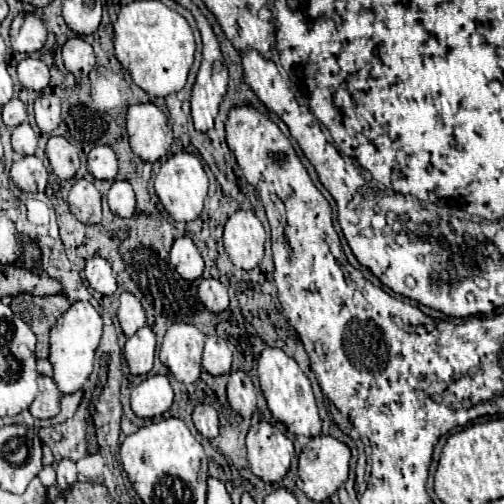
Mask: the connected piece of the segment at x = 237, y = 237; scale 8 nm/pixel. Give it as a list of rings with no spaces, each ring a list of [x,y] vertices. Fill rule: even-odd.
[[[236,211],[224,227],[224,249],[238,269],[254,269],[264,255],[264,227],[254,211]]]

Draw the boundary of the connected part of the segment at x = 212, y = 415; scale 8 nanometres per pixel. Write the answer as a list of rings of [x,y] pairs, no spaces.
[[[196,405],[194,413],[192,413],[192,421],[196,431],[206,437],[206,439],[214,439],[218,437],[218,413],[214,407],[210,405]]]

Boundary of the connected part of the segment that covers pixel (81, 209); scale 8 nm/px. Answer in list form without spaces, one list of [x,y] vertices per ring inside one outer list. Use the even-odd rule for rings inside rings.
[[[78,179],[70,189],[70,211],[82,223],[100,223],[102,221],[102,197],[98,189],[86,179]]]

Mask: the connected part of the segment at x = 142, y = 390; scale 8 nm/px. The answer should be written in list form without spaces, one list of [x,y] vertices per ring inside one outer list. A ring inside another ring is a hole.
[[[150,375],[138,387],[132,389],[132,411],[136,417],[148,419],[162,415],[170,409],[174,399],[170,381],[166,375]]]

